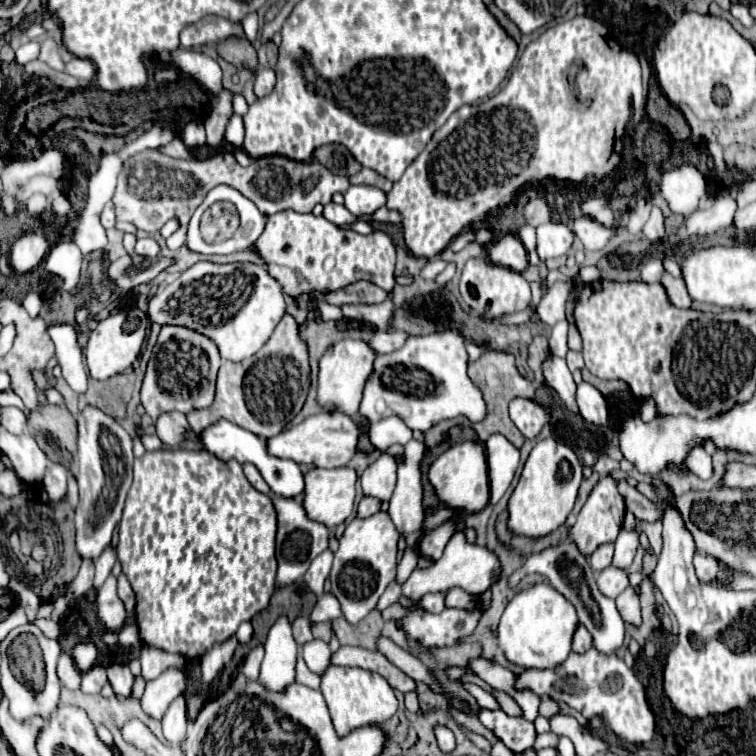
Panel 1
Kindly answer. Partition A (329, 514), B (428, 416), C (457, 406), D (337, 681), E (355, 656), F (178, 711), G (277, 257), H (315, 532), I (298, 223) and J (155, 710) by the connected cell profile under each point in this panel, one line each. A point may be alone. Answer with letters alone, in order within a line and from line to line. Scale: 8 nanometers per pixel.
A
B C
D
E
F
G I
H
J

